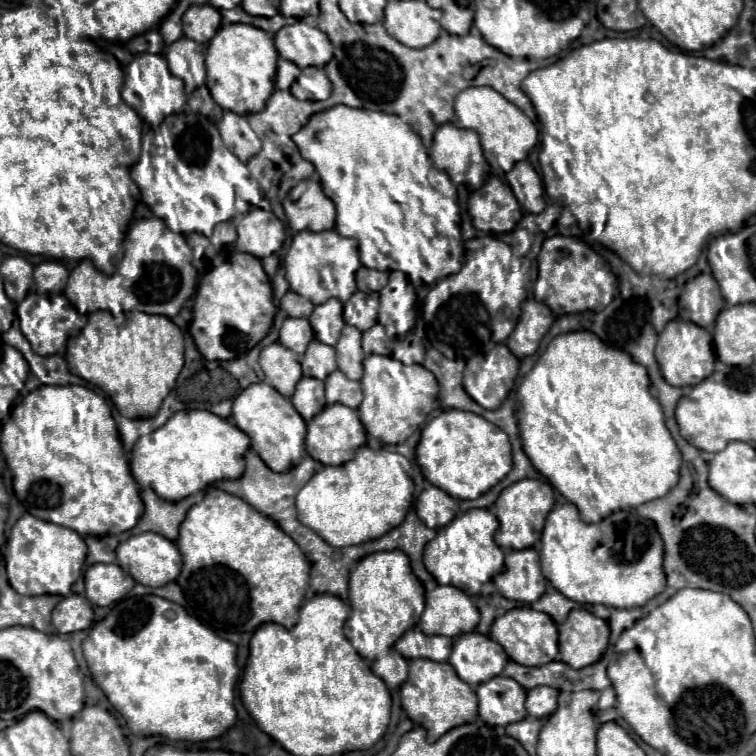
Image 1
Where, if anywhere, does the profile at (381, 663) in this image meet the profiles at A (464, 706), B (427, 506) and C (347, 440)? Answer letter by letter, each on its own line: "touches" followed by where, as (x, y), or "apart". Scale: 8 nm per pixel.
A: touches (407, 676)
B: apart
C: apart

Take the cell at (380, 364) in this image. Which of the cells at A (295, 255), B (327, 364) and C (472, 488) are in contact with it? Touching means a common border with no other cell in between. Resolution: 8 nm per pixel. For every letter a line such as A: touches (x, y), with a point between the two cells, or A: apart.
A: apart
B: apart
C: touches (425, 422)

